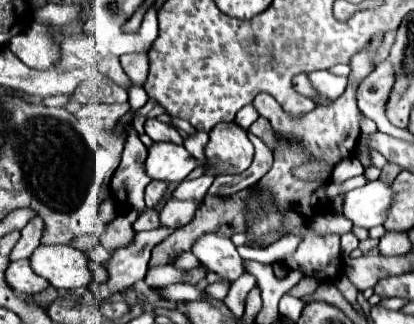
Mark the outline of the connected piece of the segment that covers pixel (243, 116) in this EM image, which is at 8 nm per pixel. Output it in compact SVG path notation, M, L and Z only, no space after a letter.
M250 103L250 105L246 105L246 107L242 107L242 109L238 111L238 115L236 115L234 121L236 121L242 129L248 129L256 119L258 119L258 111L256 111L254 105Z

